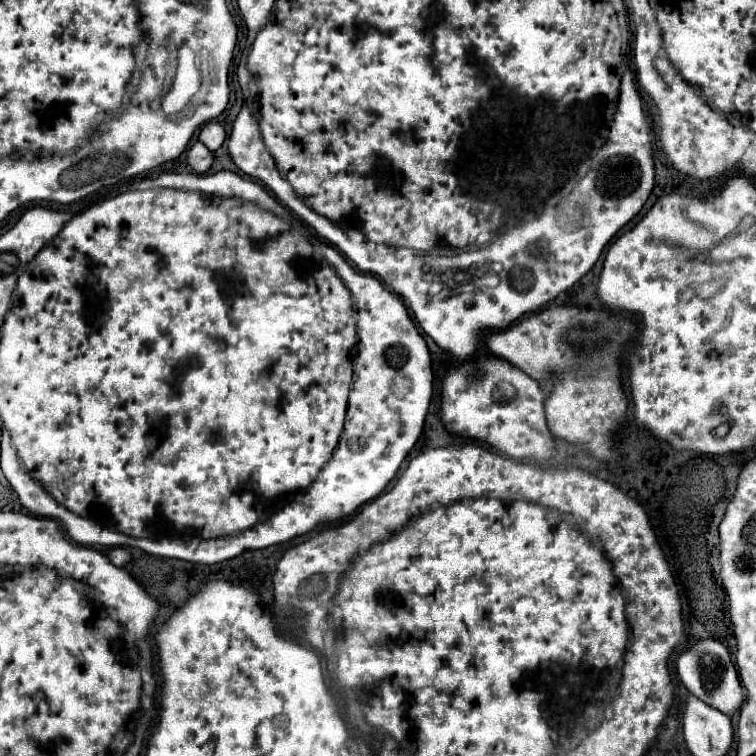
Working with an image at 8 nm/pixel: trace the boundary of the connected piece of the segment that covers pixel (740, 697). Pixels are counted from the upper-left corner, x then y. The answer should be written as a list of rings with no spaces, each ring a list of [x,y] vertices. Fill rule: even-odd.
[[[702,638],[696,640],[692,646],[688,646],[678,662],[676,662],[676,670],[680,680],[684,682],[684,686],[694,694],[700,696],[700,700],[704,700],[706,704],[712,704],[714,708],[720,708],[720,712],[732,716],[744,702],[744,690],[742,684],[738,680],[738,672],[730,660],[728,650],[714,638]]]

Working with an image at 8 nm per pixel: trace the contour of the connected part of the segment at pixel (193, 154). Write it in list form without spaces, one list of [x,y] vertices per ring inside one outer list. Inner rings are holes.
[[[196,142],[190,150],[188,150],[188,164],[196,174],[206,174],[212,166],[214,154],[200,142]]]

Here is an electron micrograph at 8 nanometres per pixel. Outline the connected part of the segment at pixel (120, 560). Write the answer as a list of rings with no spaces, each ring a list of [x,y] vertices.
[[[112,548],[108,552],[108,560],[114,564],[114,566],[124,566],[128,560],[130,560],[130,552],[126,548]]]

